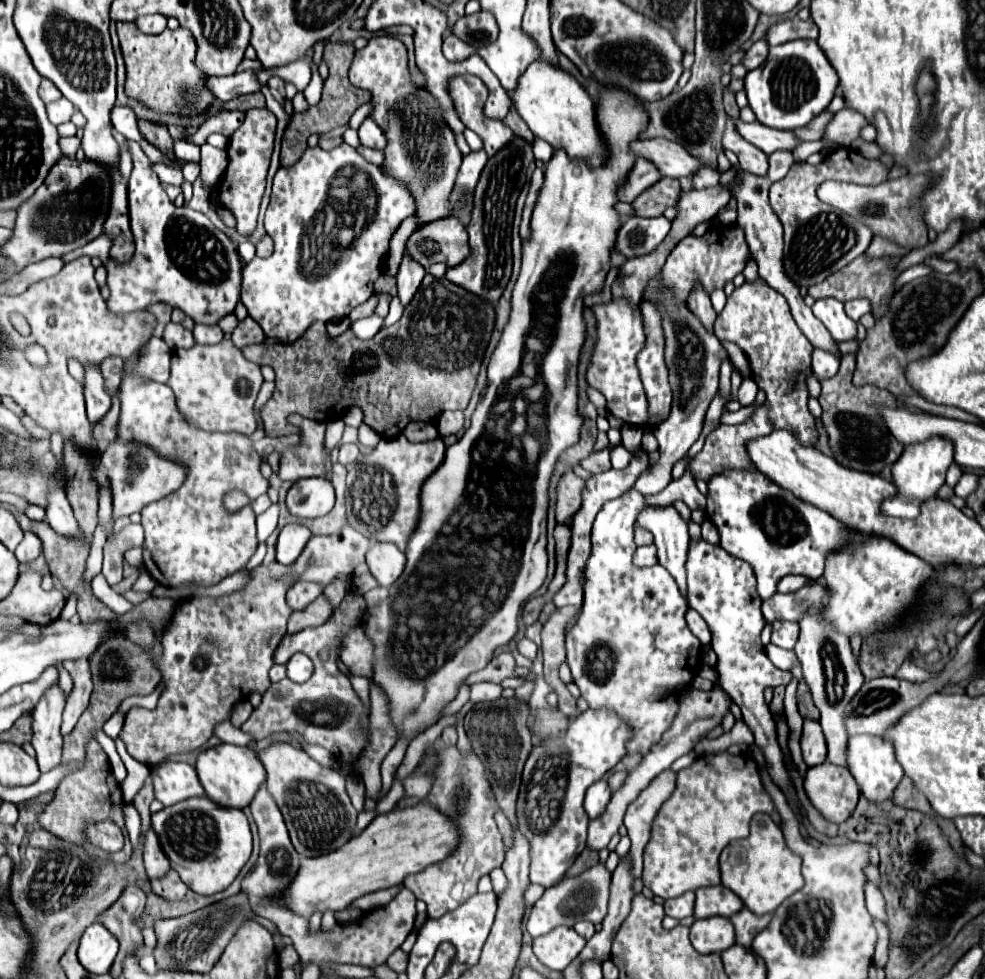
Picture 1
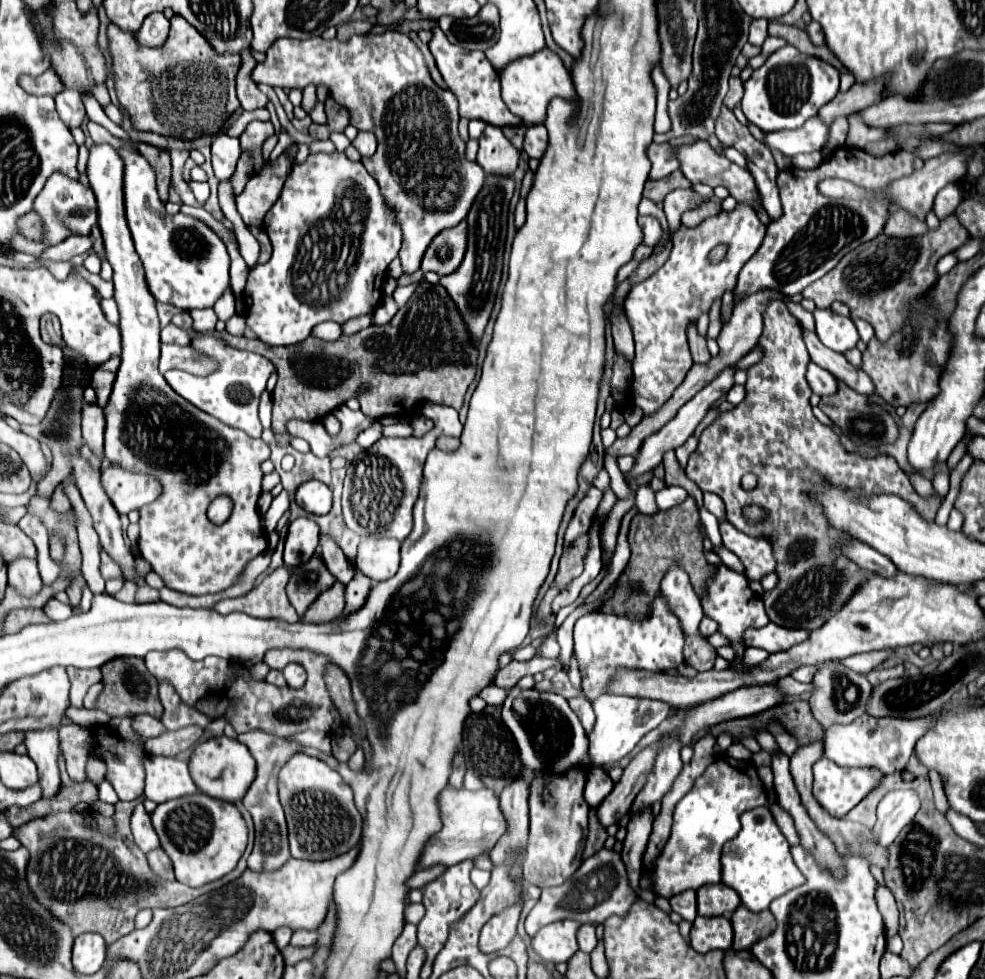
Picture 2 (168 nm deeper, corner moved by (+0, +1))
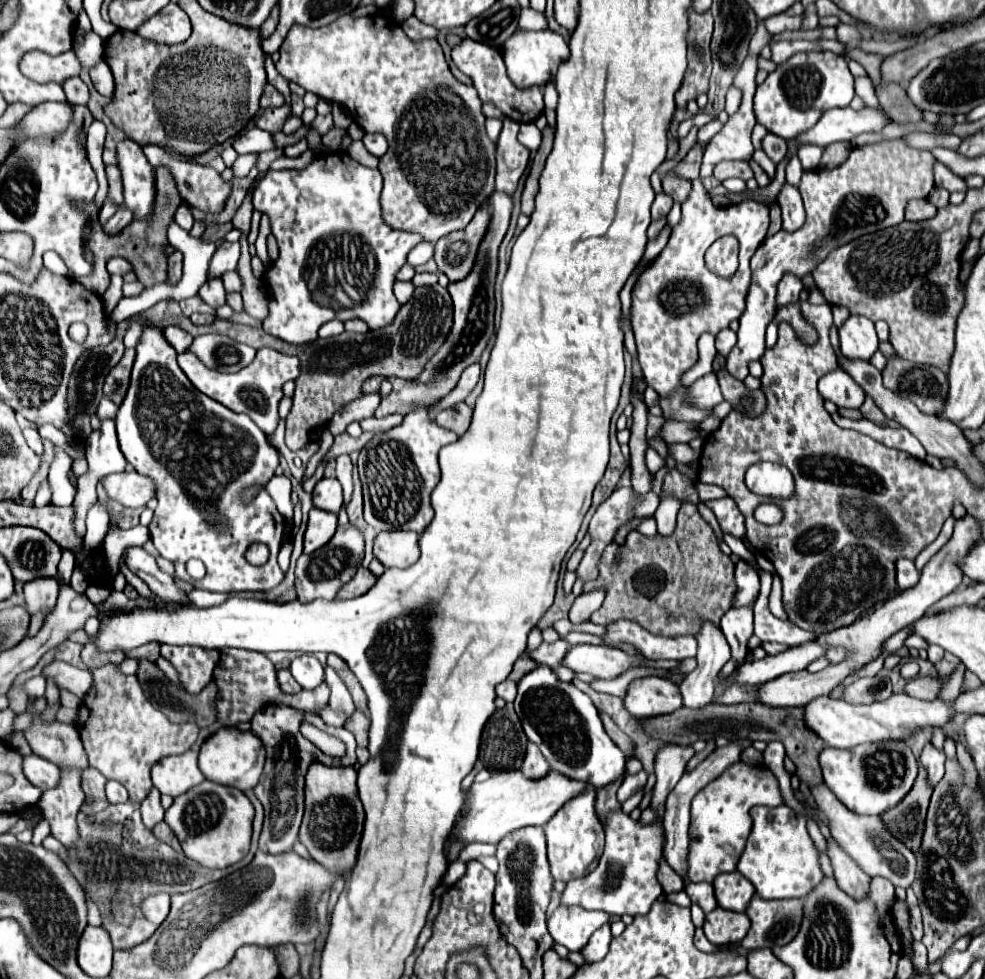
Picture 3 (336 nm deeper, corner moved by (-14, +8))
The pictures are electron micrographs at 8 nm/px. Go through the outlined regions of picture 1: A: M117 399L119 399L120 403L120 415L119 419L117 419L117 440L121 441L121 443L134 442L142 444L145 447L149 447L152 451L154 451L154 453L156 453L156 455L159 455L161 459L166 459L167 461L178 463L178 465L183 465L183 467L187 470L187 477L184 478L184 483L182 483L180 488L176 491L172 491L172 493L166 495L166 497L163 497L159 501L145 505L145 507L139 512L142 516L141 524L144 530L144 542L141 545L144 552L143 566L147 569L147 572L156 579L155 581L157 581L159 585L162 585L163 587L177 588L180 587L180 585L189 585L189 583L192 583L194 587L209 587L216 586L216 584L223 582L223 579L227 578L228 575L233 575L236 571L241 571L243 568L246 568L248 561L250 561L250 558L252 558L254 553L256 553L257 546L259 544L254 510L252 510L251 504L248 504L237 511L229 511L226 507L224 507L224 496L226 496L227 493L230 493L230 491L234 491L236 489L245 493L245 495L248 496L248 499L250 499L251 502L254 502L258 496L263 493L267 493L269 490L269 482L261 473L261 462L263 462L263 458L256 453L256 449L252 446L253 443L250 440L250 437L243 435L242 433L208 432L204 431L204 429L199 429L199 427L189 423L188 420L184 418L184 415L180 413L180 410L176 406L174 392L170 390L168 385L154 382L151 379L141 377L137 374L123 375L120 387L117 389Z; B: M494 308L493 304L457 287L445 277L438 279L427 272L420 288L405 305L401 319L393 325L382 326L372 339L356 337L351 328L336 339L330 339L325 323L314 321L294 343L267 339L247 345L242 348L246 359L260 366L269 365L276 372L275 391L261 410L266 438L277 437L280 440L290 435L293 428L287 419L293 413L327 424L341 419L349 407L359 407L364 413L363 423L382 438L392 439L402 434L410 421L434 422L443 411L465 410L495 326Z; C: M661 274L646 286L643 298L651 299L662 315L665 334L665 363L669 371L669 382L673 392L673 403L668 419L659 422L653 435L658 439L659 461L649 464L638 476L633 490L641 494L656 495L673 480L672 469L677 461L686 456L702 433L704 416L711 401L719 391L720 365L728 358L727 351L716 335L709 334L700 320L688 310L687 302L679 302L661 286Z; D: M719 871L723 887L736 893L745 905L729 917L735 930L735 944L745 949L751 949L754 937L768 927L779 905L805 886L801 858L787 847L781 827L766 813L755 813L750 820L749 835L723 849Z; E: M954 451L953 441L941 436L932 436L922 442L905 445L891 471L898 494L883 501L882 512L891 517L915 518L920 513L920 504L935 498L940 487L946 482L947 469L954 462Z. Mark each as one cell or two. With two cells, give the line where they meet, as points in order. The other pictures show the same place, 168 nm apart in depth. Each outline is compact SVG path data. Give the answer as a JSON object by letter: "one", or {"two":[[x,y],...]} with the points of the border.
{"A":"one","B":"one","C":"one","D":{"two":[[745,905],[755,914],[766,912],[772,914]]},"E":"one"}

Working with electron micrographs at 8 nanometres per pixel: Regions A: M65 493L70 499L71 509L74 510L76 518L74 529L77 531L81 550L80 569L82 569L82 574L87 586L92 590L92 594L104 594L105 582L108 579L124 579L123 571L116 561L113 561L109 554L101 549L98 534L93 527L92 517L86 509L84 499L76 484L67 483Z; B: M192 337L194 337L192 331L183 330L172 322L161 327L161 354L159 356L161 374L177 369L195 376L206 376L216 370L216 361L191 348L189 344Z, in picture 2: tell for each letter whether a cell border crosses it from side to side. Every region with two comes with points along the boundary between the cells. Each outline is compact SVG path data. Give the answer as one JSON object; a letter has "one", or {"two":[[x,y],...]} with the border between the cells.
{"A":{"two":[[100,548],[99,572],[105,581]]},"B":{"two":[[161,343],[175,343],[189,345]]}}

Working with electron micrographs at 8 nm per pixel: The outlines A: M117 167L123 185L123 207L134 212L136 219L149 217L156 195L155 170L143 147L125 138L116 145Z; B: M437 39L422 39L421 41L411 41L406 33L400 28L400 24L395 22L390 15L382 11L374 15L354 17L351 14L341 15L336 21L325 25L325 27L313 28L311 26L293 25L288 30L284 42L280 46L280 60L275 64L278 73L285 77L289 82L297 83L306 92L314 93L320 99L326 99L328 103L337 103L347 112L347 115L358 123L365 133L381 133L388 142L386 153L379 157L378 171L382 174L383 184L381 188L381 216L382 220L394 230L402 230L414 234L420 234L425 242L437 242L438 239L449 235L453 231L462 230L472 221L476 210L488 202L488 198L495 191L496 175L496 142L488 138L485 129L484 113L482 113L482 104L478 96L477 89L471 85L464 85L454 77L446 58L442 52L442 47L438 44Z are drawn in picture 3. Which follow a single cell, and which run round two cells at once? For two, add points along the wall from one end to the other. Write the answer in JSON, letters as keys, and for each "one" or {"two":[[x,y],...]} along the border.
{"A":"one","B":"one"}

